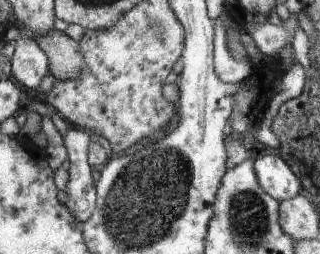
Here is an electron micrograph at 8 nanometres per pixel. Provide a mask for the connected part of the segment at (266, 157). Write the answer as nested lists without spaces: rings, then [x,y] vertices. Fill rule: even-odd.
[[[260,150],[257,152],[253,159],[253,168],[259,186],[277,202],[293,198],[296,194],[301,195],[301,182],[297,178],[297,170],[293,170],[293,166],[289,166],[289,162],[285,162],[285,158],[281,158],[281,154],[277,151]]]

